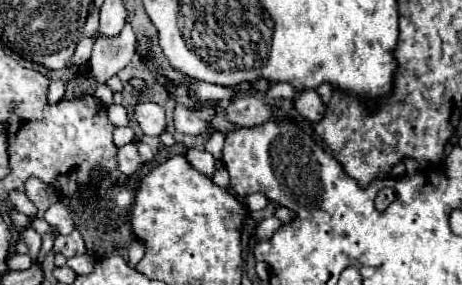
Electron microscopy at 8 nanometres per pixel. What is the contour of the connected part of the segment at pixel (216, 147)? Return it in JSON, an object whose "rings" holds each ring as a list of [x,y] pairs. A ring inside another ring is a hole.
{"rings":[[[213,130],[213,132],[209,134],[209,138],[205,140],[205,150],[207,150],[207,152],[211,152],[211,154],[217,158],[217,168],[221,168],[221,166],[223,166],[223,164],[221,164],[223,140],[225,140],[225,136],[223,136],[219,130]]]}

